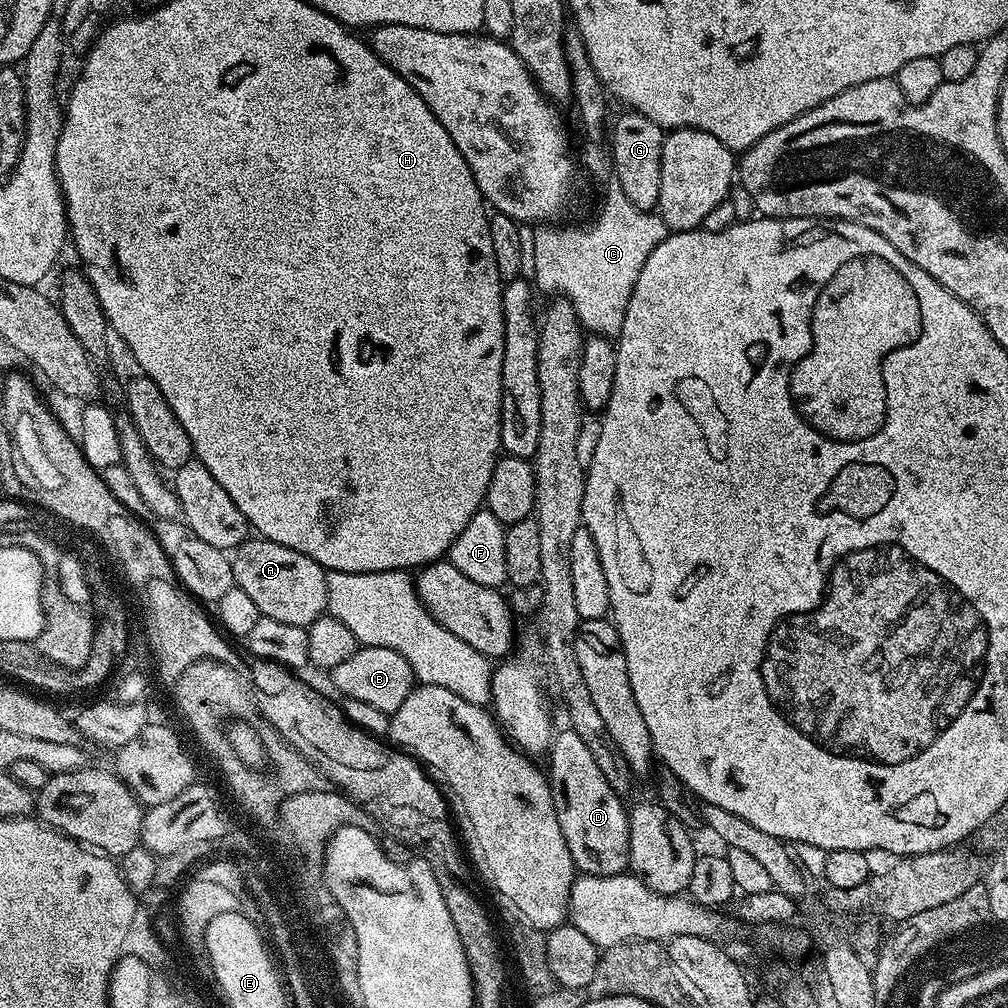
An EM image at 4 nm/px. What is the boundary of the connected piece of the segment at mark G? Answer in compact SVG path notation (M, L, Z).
M624 110L621 113L616 125L610 128L614 184L638 210L650 212L656 208L658 190L662 190L662 146L666 132L640 112Z

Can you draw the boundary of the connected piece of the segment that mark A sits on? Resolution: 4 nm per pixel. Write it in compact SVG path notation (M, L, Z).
M249 538L237 548L231 561L234 586L249 595L260 615L303 628L325 615L328 609L327 571L308 555L281 543Z

